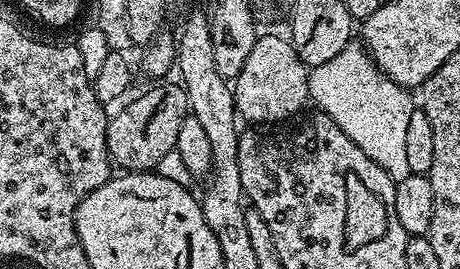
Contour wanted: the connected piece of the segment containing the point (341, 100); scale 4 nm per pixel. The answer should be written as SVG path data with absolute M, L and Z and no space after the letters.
M352 41L333 61L317 65L307 72L307 93L322 114L333 117L341 125L341 133L365 152L365 157L377 161L385 173L396 181L411 174L405 154L406 127L409 117L417 110L411 104L412 92L397 85L367 53L366 47Z

